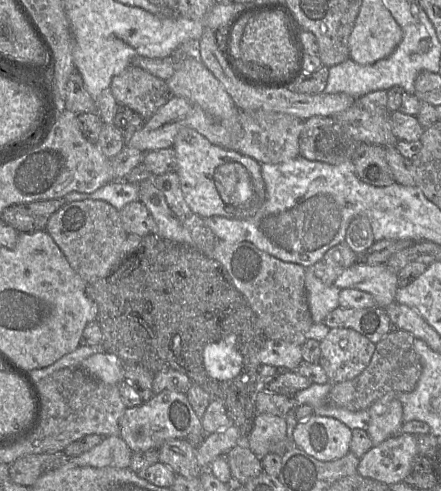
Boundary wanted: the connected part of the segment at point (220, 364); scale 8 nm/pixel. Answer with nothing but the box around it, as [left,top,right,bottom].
[204,336,242,379]

